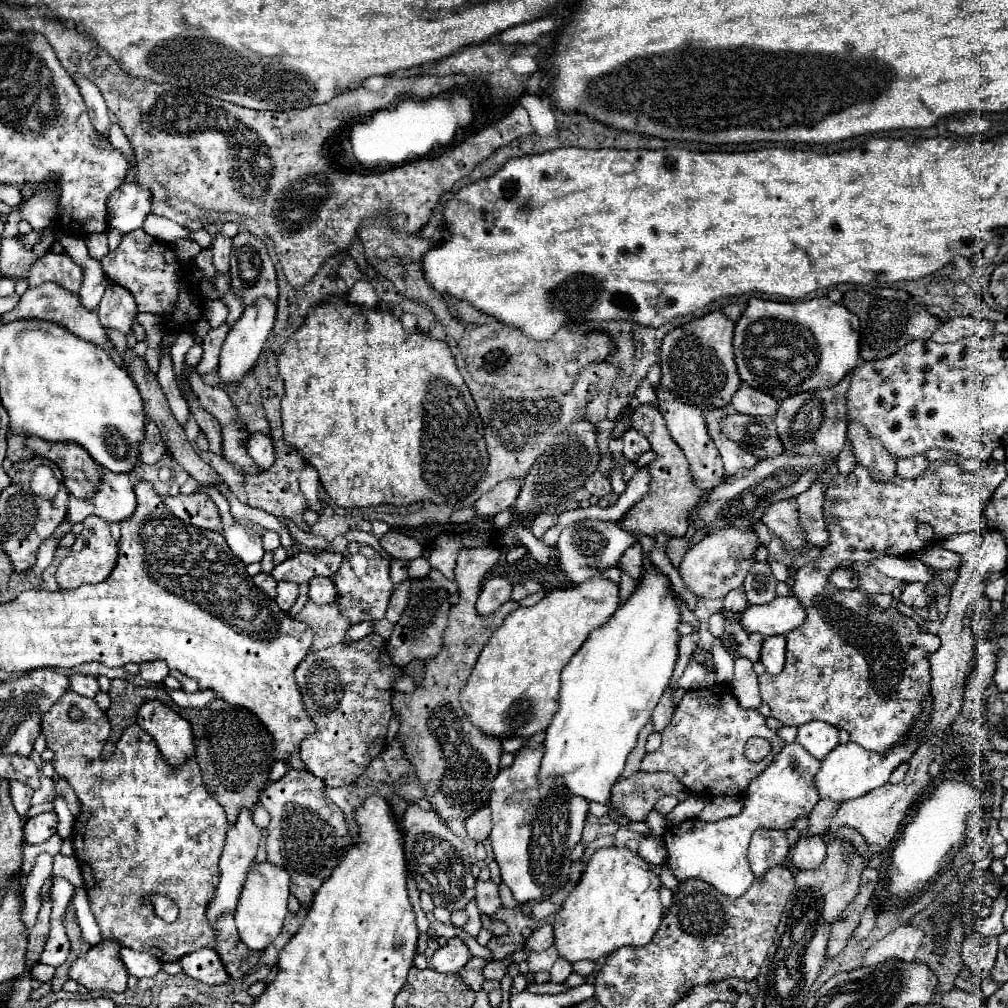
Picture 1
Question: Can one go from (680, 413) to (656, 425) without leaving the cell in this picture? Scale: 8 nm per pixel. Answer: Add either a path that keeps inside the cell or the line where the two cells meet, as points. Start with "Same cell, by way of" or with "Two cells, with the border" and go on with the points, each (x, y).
Two cells, with the border (658, 406), (662, 416), (666, 419), (666, 424), (672, 438), (678, 443), (678, 446), (680, 446), (688, 459), (693, 479), (702, 490), (706, 490)

